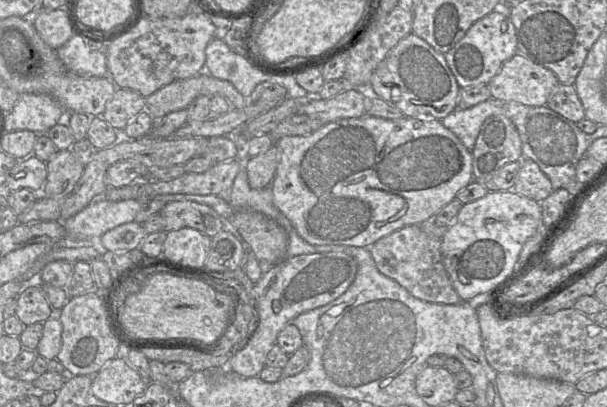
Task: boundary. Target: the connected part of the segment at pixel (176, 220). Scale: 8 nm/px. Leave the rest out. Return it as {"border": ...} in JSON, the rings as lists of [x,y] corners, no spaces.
{"border":[[[168,202],[159,213],[164,220],[165,232],[189,227],[212,238],[223,230],[221,216],[212,207],[199,202]]]}

